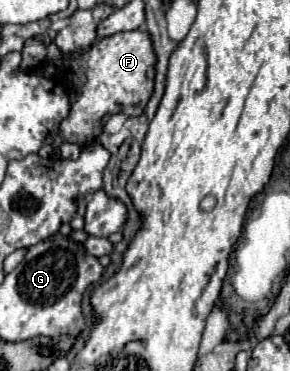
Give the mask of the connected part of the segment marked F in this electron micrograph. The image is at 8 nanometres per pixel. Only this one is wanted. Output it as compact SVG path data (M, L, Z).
M122 31L104 39L98 39L88 51L70 61L70 99L72 111L62 121L60 129L66 141L82 147L90 145L104 131L104 119L114 113L126 113L136 117L144 111L156 77L156 53L148 31Z

